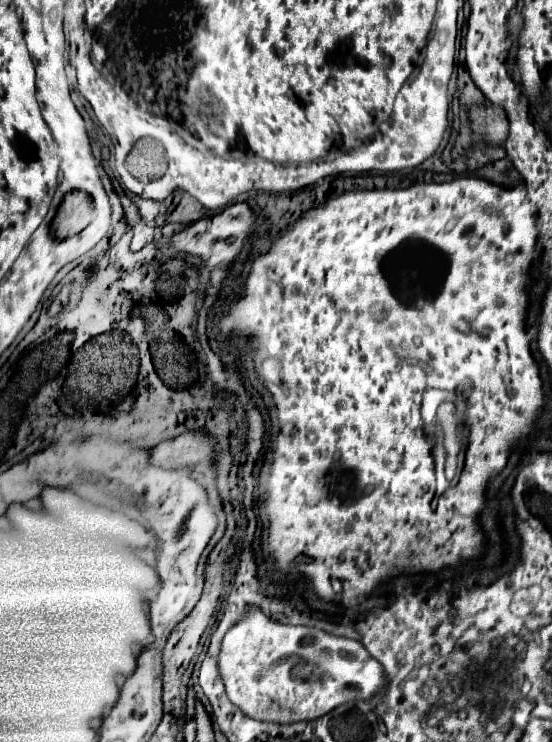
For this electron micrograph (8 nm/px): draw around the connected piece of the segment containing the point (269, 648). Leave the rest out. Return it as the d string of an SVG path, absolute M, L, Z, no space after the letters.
M255 606L247 608L245 616L225 634L219 654L219 672L225 682L227 696L235 706L239 706L247 716L255 720L279 724L315 720L343 702L355 698L359 700L371 698L373 692L377 692L381 684L385 684L381 664L365 650L361 642L333 636L319 628L287 626L281 622L273 622Z

